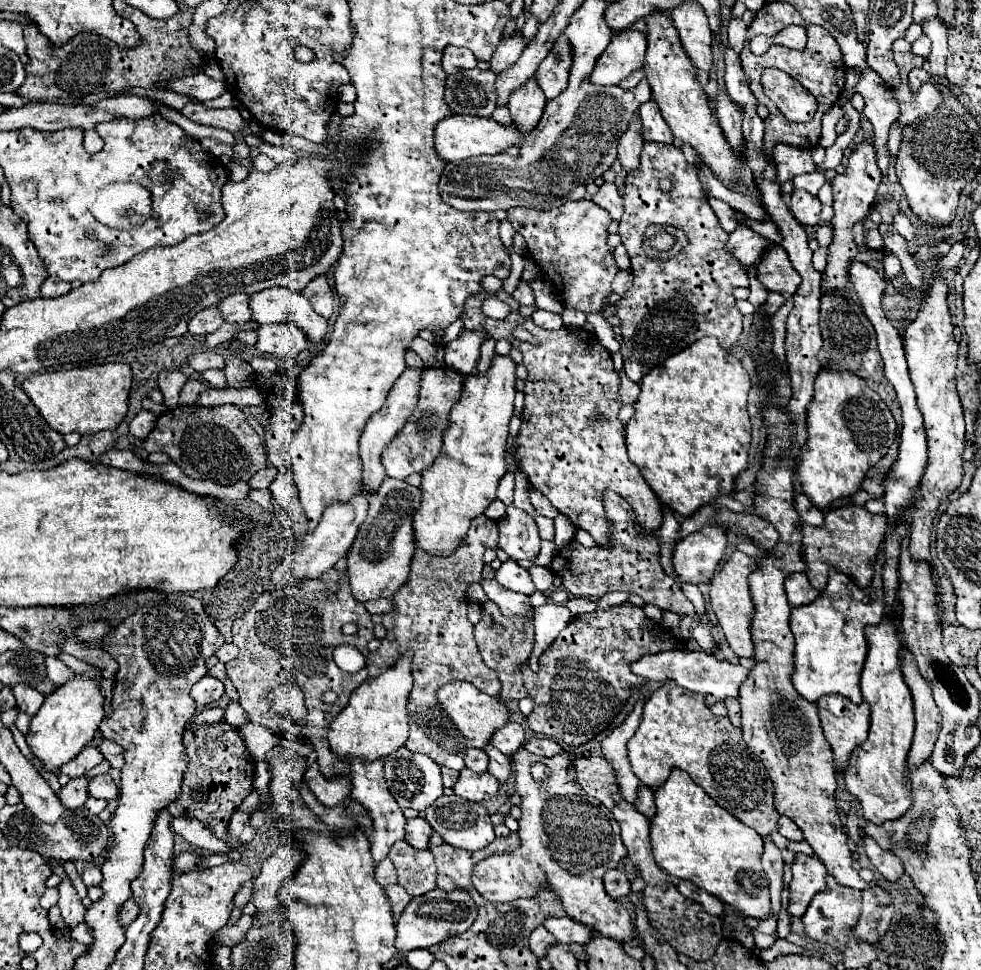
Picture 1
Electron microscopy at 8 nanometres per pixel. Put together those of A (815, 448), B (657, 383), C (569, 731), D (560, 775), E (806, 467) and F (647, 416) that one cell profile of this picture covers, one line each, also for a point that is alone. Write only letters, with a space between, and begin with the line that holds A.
A E
B F
C
D

